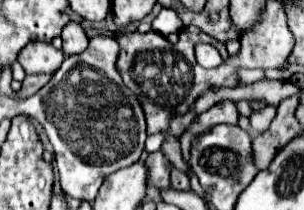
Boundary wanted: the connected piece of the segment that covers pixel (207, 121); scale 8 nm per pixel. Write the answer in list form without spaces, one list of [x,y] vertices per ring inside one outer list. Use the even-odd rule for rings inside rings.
[[[232,101],[216,103],[214,107],[210,107],[202,115],[198,115],[198,119],[184,131],[182,137],[180,137],[180,144],[184,161],[188,166],[192,137],[202,133],[202,131],[208,131],[216,125],[238,125],[238,111],[236,111],[236,105]]]

